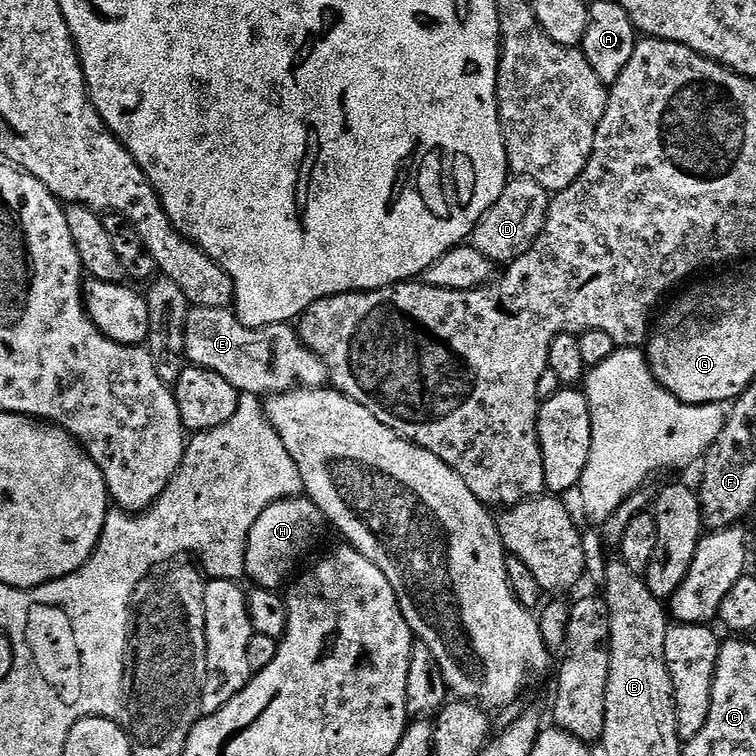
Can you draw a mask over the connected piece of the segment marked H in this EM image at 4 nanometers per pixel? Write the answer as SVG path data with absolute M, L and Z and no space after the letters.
M285 498L276 500L254 522L248 535L248 550L244 553L242 568L256 579L255 583L269 590L279 589L284 579L289 579L288 571L296 564L296 559L304 552L308 539L316 532L316 523L322 520L322 513L311 499Z

